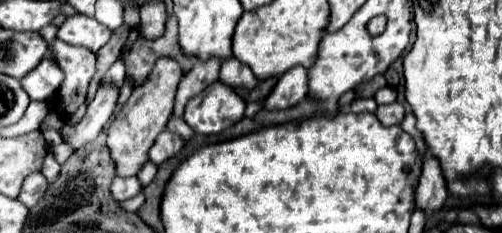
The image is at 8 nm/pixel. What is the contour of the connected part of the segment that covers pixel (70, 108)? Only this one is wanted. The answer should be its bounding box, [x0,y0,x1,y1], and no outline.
[49,39,95,117]

